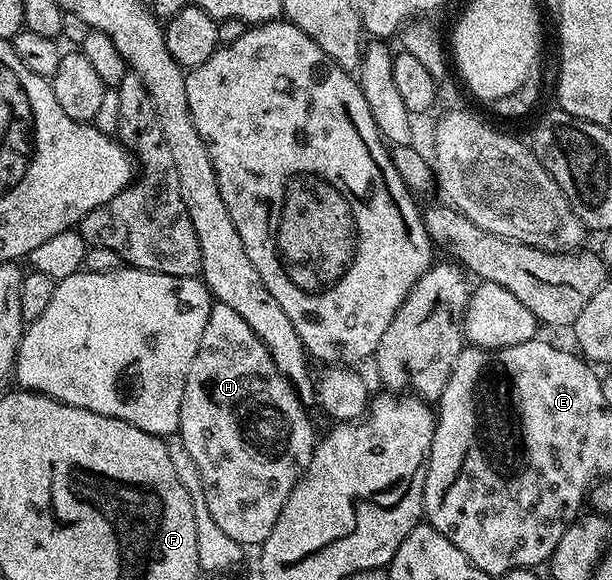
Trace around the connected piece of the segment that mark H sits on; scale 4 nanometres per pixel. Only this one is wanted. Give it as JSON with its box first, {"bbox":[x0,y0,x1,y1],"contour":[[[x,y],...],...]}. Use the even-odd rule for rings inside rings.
{"bbox":[177,302,317,548],"contour":[[[215,302],[205,332],[201,332],[197,356],[193,356],[193,364],[189,364],[177,437],[185,444],[189,456],[193,456],[193,464],[197,464],[205,504],[209,504],[209,513],[217,520],[217,528],[221,528],[229,540],[237,540],[245,548],[258,547],[269,532],[273,532],[273,524],[277,524],[277,516],[281,516],[289,492],[293,492],[311,462],[317,433],[303,406],[306,406],[304,399],[273,364],[257,332],[253,332],[229,304]]]}

